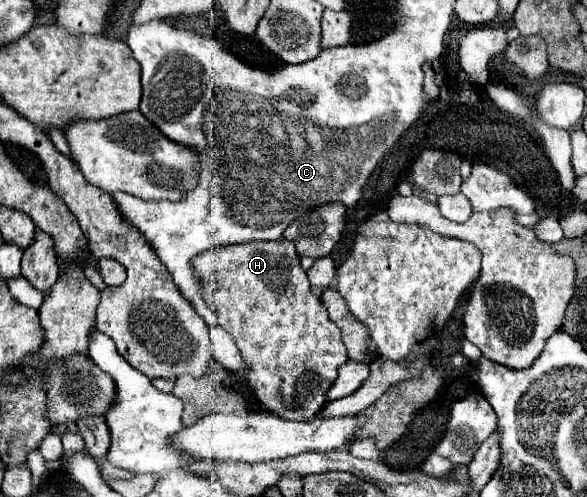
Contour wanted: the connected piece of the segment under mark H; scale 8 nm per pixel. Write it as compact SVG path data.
M278 240L278 242L250 242L250 244L234 244L234 246L224 246L224 248L214 248L198 258L194 258L194 270L196 276L200 276L206 282L206 300L210 306L214 306L218 318L220 318L220 326L232 334L232 338L236 340L240 354L244 358L244 362L248 364L250 372L246 376L248 386L252 388L256 400L270 412L274 412L276 416L288 418L288 420L310 420L314 418L314 414L324 406L326 402L326 392L330 388L330 384L334 384L336 380L336 372L338 368L348 360L346 354L346 346L342 344L342 334L340 328L330 320L330 316L326 316L326 308L322 308L322 300L318 296L312 294L310 290L310 282L306 272L300 266L300 256L294 248L294 244L290 244L290 240Z

